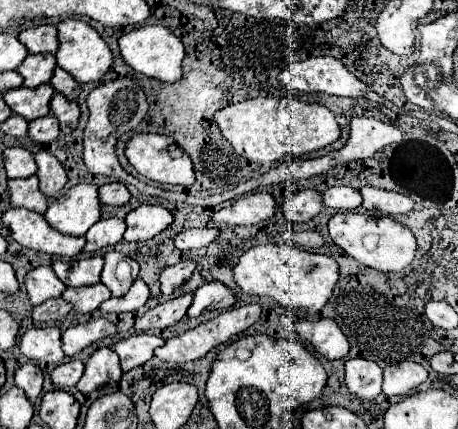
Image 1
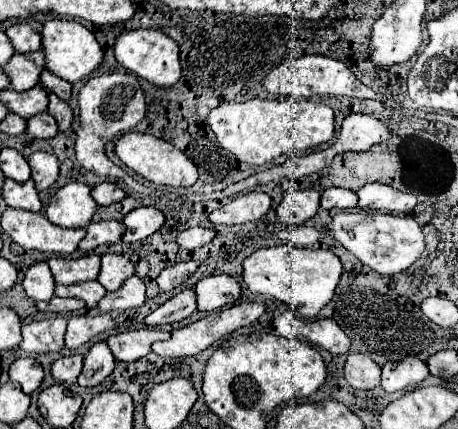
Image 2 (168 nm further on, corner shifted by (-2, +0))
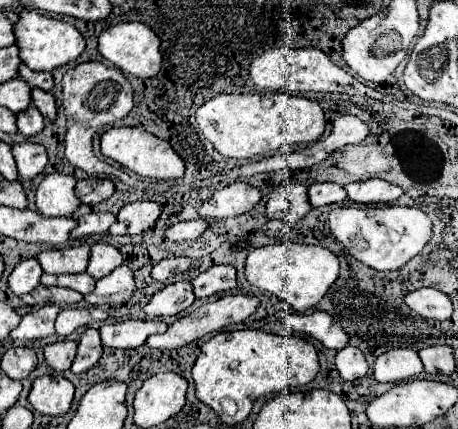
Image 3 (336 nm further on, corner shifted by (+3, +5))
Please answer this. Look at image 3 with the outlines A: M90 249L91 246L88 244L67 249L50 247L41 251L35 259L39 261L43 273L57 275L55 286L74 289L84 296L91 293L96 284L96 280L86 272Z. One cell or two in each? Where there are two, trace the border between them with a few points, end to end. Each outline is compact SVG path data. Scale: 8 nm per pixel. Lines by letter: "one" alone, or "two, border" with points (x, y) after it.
A: two, border (85, 272), (71, 273), (57, 275)

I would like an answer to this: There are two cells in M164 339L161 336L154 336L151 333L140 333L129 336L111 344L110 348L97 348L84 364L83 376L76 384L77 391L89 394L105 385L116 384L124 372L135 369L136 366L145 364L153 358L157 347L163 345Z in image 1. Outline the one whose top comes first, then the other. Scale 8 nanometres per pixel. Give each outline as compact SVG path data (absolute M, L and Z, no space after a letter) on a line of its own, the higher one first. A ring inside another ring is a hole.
M140 333L129 336L111 344L110 350L117 354L122 372L135 369L136 366L145 364L153 358L157 347L163 345L164 339L161 336L154 336L151 333Z
M107 347L97 348L85 362L83 376L76 388L89 394L102 386L116 384L123 374L117 354Z

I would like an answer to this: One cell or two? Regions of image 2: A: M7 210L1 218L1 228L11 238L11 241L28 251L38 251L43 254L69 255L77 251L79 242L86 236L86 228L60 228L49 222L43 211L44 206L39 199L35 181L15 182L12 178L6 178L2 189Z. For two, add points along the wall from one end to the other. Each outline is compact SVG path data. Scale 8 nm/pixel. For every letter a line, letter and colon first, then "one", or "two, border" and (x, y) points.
A: two, border (8, 207), (25, 209), (42, 211)

